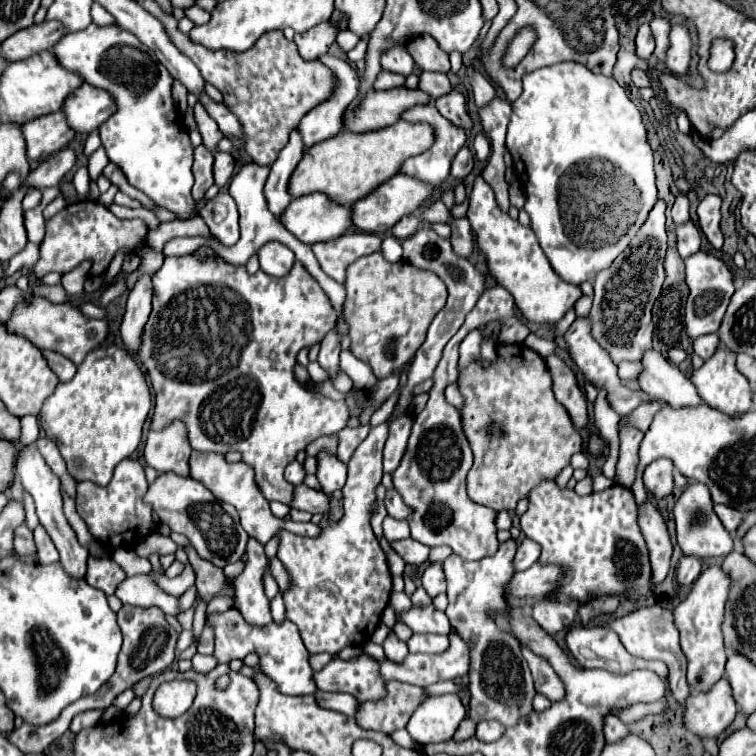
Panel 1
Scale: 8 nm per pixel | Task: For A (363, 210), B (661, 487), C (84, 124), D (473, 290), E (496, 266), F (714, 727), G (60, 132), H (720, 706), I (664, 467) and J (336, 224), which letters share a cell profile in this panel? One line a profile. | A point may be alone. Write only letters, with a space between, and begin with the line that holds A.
A
B I
C
D
E
F H
G
J

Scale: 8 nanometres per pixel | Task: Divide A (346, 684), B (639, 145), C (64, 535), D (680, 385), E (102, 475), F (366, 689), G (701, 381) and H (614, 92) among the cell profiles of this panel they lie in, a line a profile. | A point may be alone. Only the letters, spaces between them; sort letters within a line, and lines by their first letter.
A F
B H
C
D
E
G

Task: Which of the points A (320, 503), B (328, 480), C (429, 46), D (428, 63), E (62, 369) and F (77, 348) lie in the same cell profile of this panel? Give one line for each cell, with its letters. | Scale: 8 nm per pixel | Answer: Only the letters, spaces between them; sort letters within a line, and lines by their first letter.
A
B
C D
E
F

